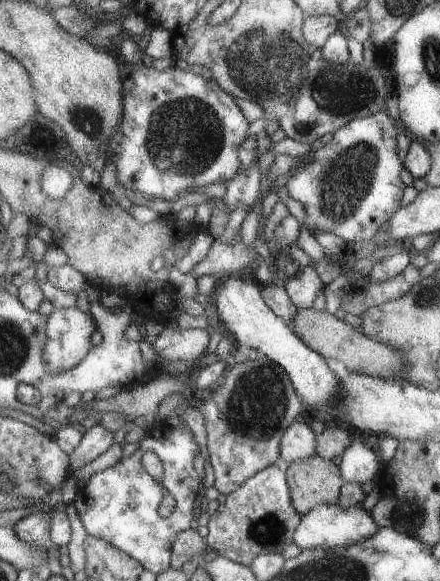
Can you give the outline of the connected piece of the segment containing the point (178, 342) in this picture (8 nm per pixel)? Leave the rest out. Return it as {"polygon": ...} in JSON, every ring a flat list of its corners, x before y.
{"polygon":[[164,328,156,338,154,346,155,350,169,363,176,360,189,363,190,361,195,362,206,354,210,350,209,343,214,340,215,337,202,328]]}

